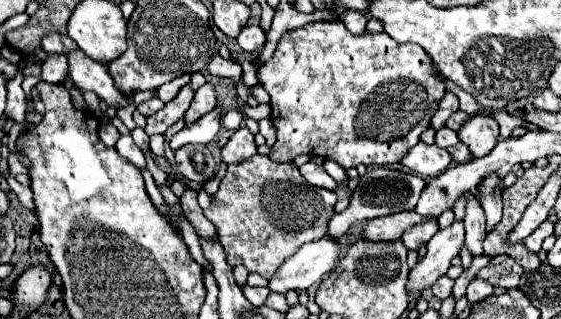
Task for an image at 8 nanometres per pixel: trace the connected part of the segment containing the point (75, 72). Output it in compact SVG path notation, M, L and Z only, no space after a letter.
M82 50L70 52L68 62L70 62L70 78L76 82L78 88L96 92L102 102L112 104L116 108L126 108L130 104L130 98L118 92L118 86L114 84L110 72L106 72L106 66L94 62Z

